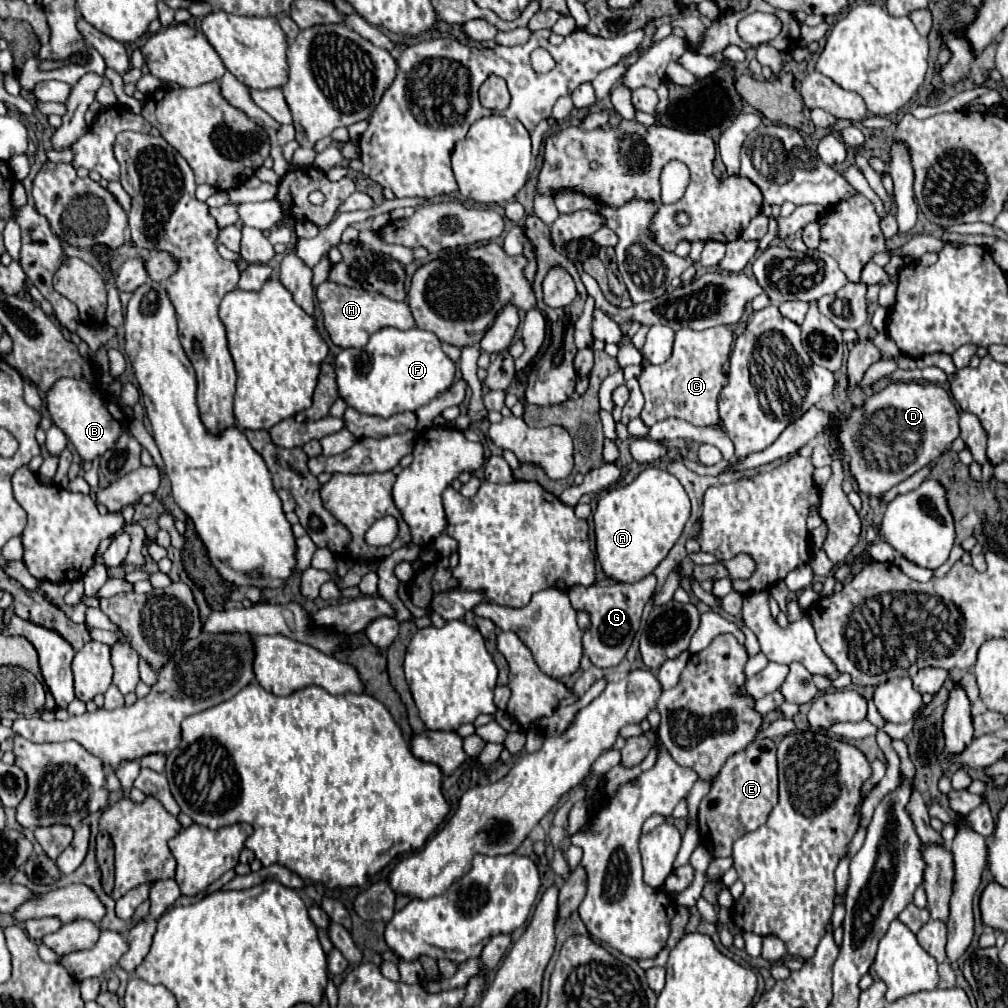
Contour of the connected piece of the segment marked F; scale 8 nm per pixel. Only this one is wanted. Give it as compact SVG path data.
M381 328L363 348L341 350L335 358L335 374L339 394L347 406L363 414L389 418L407 410L415 412L445 392L455 380L455 364L445 356L433 332Z

